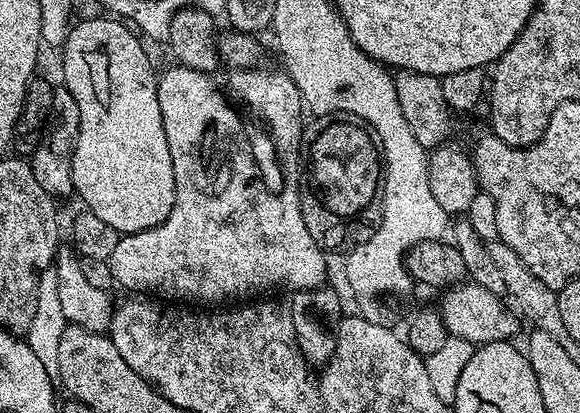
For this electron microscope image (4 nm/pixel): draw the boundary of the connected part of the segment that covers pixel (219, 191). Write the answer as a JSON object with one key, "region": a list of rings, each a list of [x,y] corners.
{"region":[[[172,67],[166,73],[162,72],[157,79],[157,94],[159,95],[159,115],[163,115],[163,131],[167,135],[167,151],[171,151],[171,167],[175,167],[175,203],[171,207],[171,215],[163,223],[151,227],[147,231],[126,233],[118,236],[115,251],[109,256],[109,266],[114,282],[118,286],[130,289],[133,295],[152,295],[157,299],[172,299],[177,303],[196,303],[201,307],[221,307],[226,303],[237,303],[242,299],[261,295],[264,289],[289,289],[288,291],[304,291],[306,289],[320,289],[325,281],[326,250],[311,239],[307,231],[307,223],[303,223],[303,215],[297,216],[300,203],[294,203],[291,195],[280,196],[281,182],[274,168],[273,156],[270,156],[269,144],[263,139],[254,144],[245,129],[237,124],[236,117],[226,109],[224,102],[215,97],[213,88],[217,81],[210,74],[200,73],[194,69]]]}

